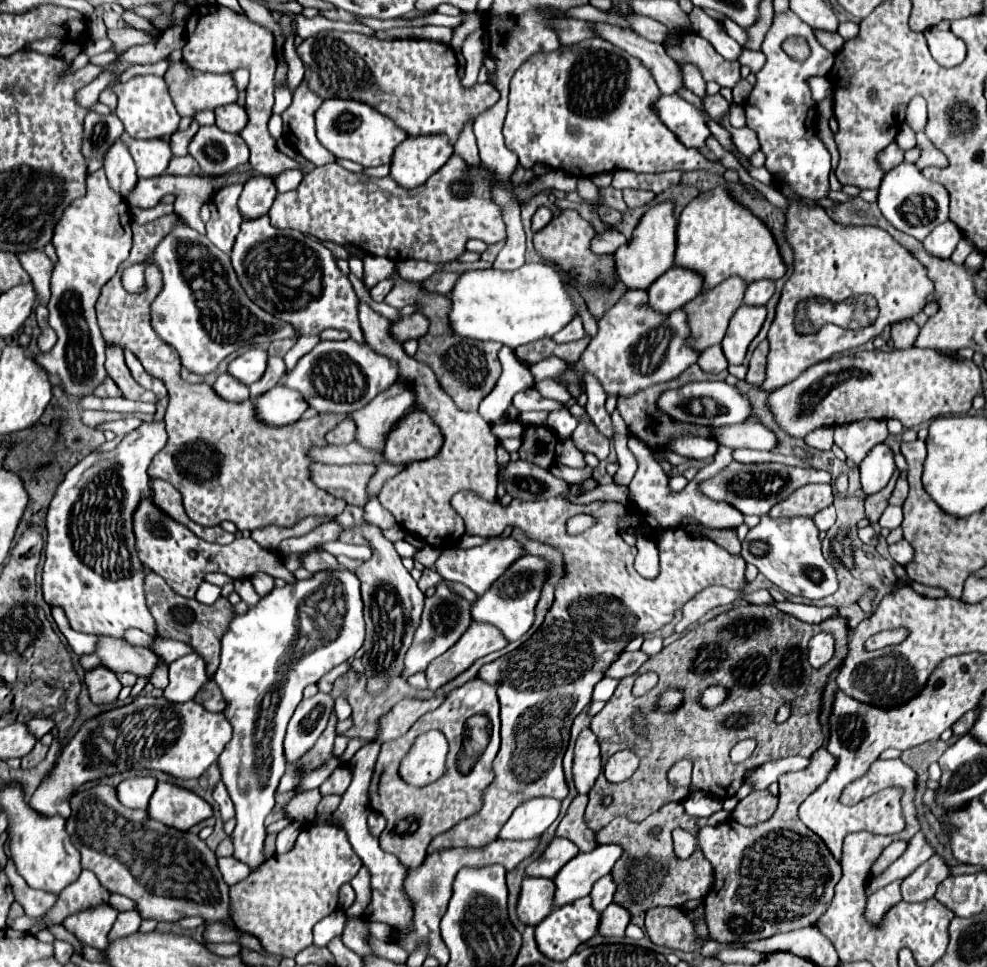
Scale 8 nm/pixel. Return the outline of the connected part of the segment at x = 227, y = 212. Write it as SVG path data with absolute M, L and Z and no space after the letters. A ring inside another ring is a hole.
M230 185L222 191L216 191L212 197L212 217L206 223L208 239L214 243L220 251L230 253L234 239L240 231L242 215L238 211L238 197L242 193L242 185Z

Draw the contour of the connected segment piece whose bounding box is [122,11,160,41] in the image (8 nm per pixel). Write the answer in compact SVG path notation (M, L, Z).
M124 13L122 15L124 17L124 21L130 25L130 27L134 27L134 29L138 29L138 31L144 31L144 33L152 33L154 35L154 41L160 37L160 31L156 31L150 23L148 23L148 19L142 19L142 17L138 17L138 15L134 15L134 13Z

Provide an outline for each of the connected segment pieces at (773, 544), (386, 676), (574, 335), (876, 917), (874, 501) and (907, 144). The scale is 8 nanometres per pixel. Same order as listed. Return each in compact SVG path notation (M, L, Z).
M764 515L760 525L748 531L742 543L742 557L746 563L756 565L758 571L782 591L806 599L822 599L832 595L838 589L838 577L834 567L824 559L820 547L822 545L818 539L818 529L812 519L806 517L772 519Z
M348 505L342 511L342 515L336 517L336 521L340 521L346 527L346 531L340 535L340 541L368 545L374 551L370 563L364 563L362 567L358 567L358 579L362 583L362 599L364 599L366 607L370 607L370 613L368 613L368 609L364 611L366 653L362 657L362 663L366 667L366 677L368 677L366 693L378 695L390 685L392 679L402 675L402 659L404 659L406 651L410 649L414 631L420 623L420 615L422 615L422 607L424 607L424 593L418 589L416 581L412 579L408 569L402 565L402 559L394 551L392 543L382 537L382 531L378 527L364 525L362 515L364 515L364 509Z
M574 319L574 323L570 323L568 327L564 327L564 331L560 331L558 335L554 335L554 341L560 341L560 343L568 343L568 341L578 341L578 339L584 339L586 333L584 333L584 327L582 327L582 319Z
M892 881L890 885L886 885L886 887L882 887L882 889L878 889L876 893L872 893L870 895L870 899L868 899L868 913L866 913L866 917L870 919L870 921L880 921L884 915L884 911L886 909L890 909L890 907L894 907L900 899L902 899L902 895L900 895L900 883L902 881Z
M891 477L888 485L880 493L874 493L866 499L866 515L868 515L870 523L876 523L880 519L882 511L888 507L888 497L892 495L895 485L896 477Z
M900 123L900 131L898 131L898 135L896 135L896 143L898 143L898 147L902 147L904 151L908 151L908 149L912 149L912 147L916 145L914 131L912 131L912 127L910 127L908 123Z

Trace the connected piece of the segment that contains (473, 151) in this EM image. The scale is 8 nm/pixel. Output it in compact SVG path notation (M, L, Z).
M466 123L462 135L458 135L458 141L454 143L454 151L458 155L462 155L468 165L478 165L480 163L476 139L474 139L474 133L472 133L472 123Z

